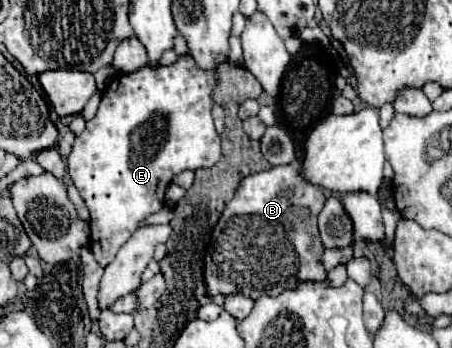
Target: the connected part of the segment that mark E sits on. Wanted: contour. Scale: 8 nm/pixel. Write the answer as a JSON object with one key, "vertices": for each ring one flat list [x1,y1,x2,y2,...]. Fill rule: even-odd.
{"vertices":[[183,54,183,56,179,56,179,58,177,58,173,64,169,64,169,66,161,66,161,64,151,66,151,64,145,64,143,68,139,68,139,70,135,70,135,72,131,72,131,74,115,76,115,78,111,80,111,84,107,86,107,90,103,92,103,100,101,100,101,106,99,106,99,110,97,110,97,116,87,122,87,128,75,138,73,150,71,150,71,154,67,156,69,176,71,176,75,188,79,190,79,194,83,196,83,200,85,200,89,212,91,212,91,250,93,250,95,260,97,260,101,266,107,266,107,264,115,258,117,250,119,250,119,248,129,240,129,236,139,228,139,222,141,222,143,218,147,218,149,214,159,212,159,210,163,208,165,190,167,190,167,186,169,186,169,182,171,182,171,178,173,178,175,174,181,174,183,170,211,168,211,166,215,166,215,164,219,162,219,158,221,158,221,136,219,136,219,132,215,130,215,126,213,126,213,116,211,116,211,110,213,110,213,106,215,106,213,90,217,88,217,78,219,78,219,76,217,76,217,68,201,70,201,68,195,64,195,60,193,60,191,54]]}

